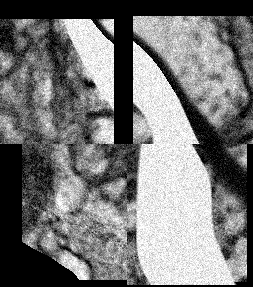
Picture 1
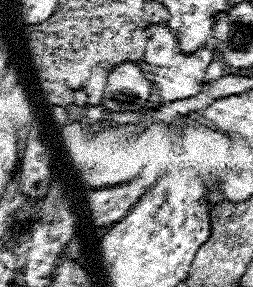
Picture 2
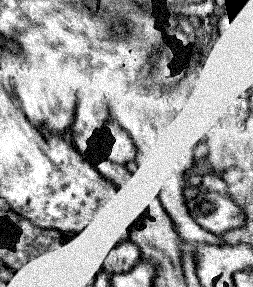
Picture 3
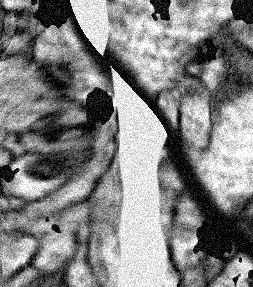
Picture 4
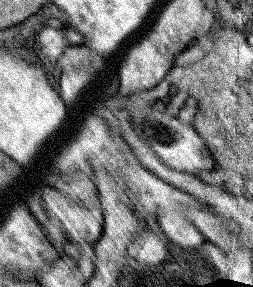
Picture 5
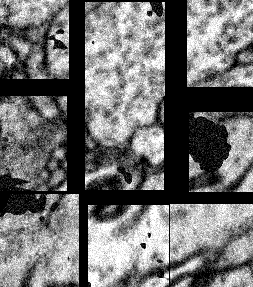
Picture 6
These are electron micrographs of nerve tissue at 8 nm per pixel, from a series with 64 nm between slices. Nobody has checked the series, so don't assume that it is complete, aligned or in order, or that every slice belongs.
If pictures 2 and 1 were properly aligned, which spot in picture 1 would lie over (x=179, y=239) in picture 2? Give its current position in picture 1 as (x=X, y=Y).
(x=219, y=87)

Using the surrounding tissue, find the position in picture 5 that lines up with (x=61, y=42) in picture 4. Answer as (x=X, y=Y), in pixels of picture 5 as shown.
(x=180, y=13)

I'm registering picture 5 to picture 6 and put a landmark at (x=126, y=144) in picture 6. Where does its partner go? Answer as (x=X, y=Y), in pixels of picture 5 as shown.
(x=124, y=82)

